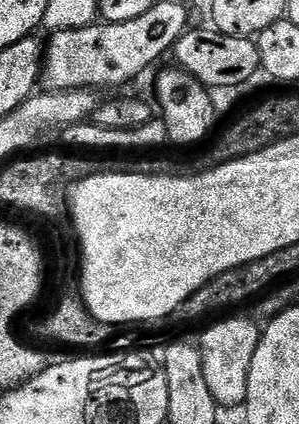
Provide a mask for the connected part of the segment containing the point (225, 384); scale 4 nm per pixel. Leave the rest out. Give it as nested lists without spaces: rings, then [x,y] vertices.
[[[227,318],[224,322],[215,322],[197,339],[203,361],[205,384],[209,392],[213,392],[215,403],[223,408],[242,407],[247,401],[249,368],[253,364],[253,352],[257,352],[261,333],[260,327],[255,327],[256,323],[248,318]]]

